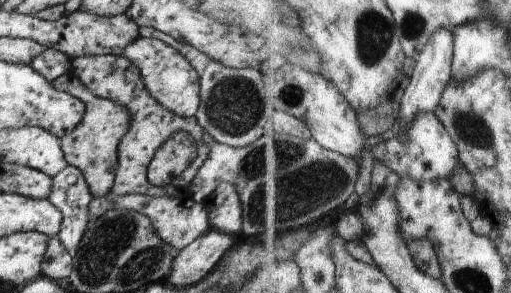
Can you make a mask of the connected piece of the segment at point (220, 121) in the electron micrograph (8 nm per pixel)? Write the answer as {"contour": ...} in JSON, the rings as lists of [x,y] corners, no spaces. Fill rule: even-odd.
{"contour":[[[140,26],[138,32],[142,38],[156,38],[169,44],[197,70],[199,84],[201,84],[201,104],[199,104],[195,118],[204,133],[209,134],[213,140],[231,147],[247,147],[261,138],[263,132],[269,132],[267,126],[261,126],[263,112],[269,112],[269,110],[277,112],[279,108],[277,106],[269,108],[269,106],[261,104],[259,88],[261,88],[263,72],[252,67],[236,69],[231,65],[225,66],[223,63],[211,59],[205,52],[201,52],[189,44],[178,42],[175,38],[153,27]]]}

